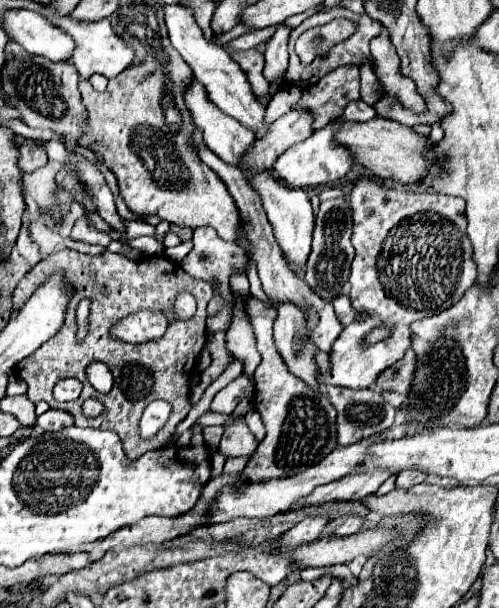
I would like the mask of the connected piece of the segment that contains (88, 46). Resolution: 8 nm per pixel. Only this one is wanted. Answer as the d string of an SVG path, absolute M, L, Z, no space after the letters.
M61 16L57 22L57 26L61 26L67 34L73 36L73 40L77 42L77 54L73 56L73 64L79 72L81 78L91 78L93 74L101 74L105 78L113 78L117 76L121 70L125 70L127 66L133 64L135 60L135 52L131 46L127 46L113 30L111 30L111 22L109 20L101 20L101 22L73 22L69 16Z

